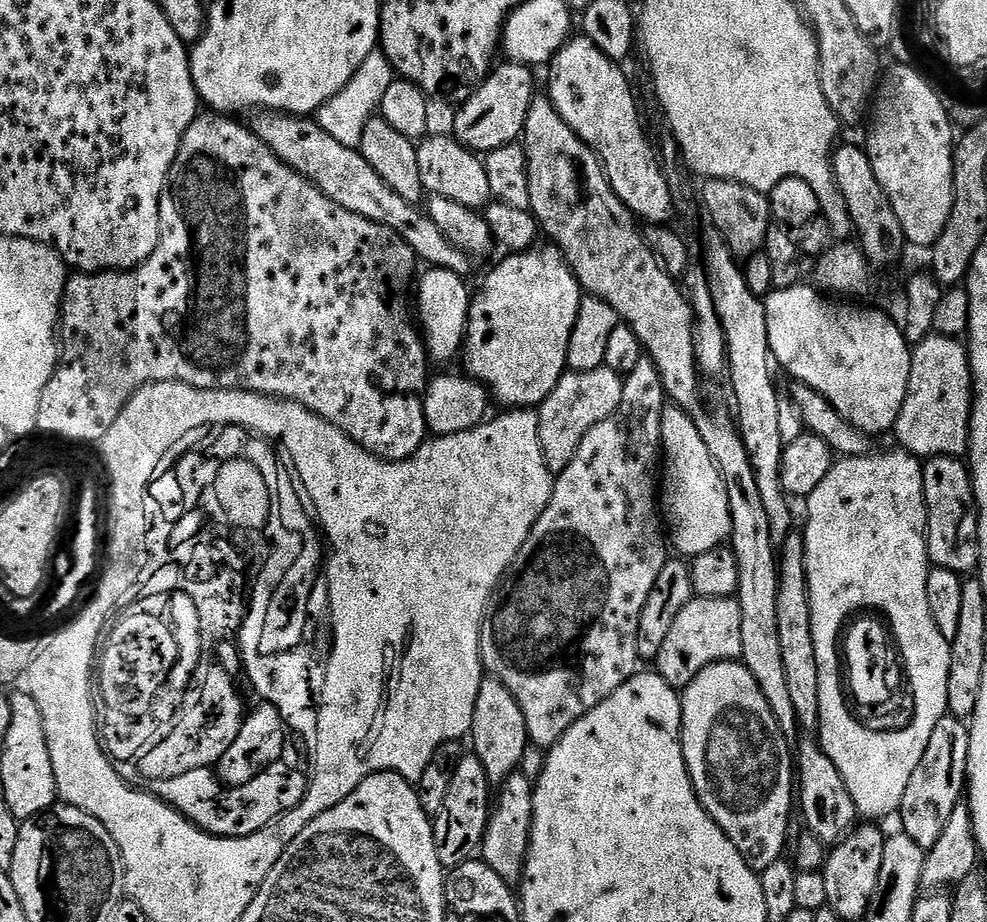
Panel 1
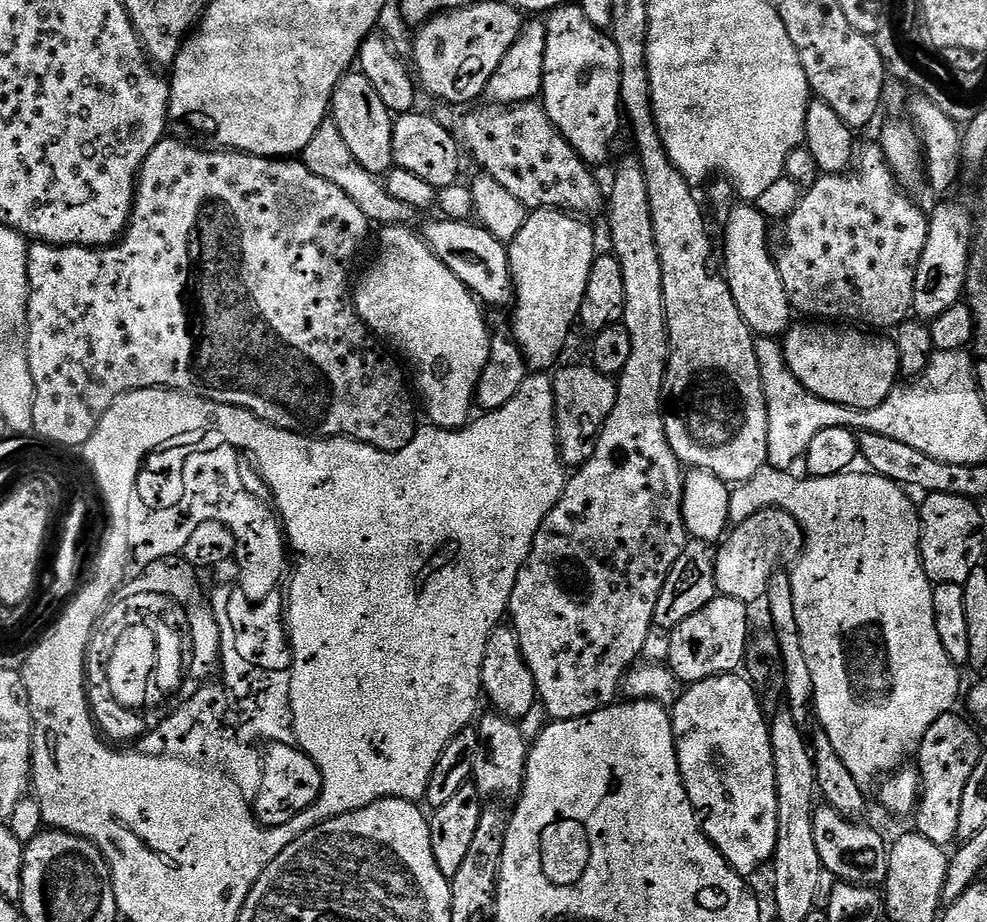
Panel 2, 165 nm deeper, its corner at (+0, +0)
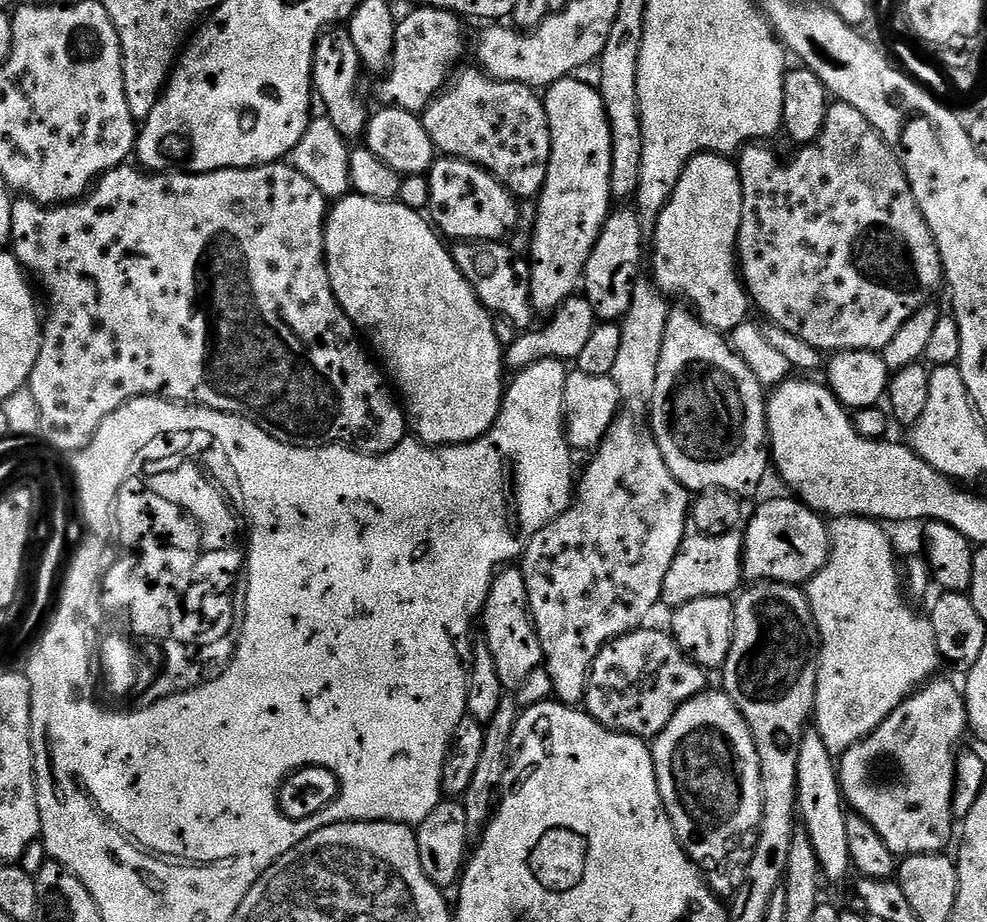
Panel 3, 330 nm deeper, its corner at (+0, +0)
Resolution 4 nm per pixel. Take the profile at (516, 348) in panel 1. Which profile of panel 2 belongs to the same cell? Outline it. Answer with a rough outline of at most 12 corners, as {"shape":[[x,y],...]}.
{"shape":[[537,208],[507,245],[510,335],[555,369],[580,319],[596,232]]}

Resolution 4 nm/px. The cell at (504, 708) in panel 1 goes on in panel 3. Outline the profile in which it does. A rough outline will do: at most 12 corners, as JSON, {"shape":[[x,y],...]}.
{"shape":[[497,572],[482,640],[505,690],[544,663],[526,578]]}

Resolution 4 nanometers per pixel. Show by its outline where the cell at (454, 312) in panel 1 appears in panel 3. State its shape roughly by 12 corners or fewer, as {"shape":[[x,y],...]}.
{"shape":[[331,205],[324,258],[411,435],[496,425],[505,349],[437,229]]}

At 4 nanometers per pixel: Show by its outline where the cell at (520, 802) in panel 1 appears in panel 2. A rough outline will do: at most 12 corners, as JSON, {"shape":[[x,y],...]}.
{"shape":[[495,710],[475,725],[471,783],[512,802],[524,789],[530,744]]}

